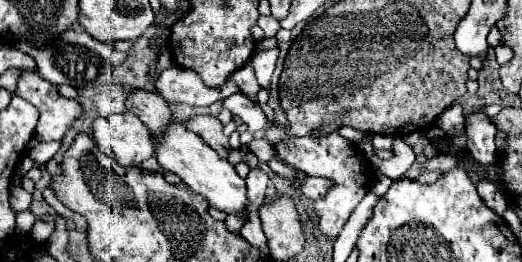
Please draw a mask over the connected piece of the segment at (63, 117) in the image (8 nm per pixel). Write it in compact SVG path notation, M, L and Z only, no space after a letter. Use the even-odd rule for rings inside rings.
M37 69L21 71L17 95L33 103L41 113L35 129L35 135L39 141L61 139L83 113L83 107L79 101L71 101L59 95L57 85L41 79Z

